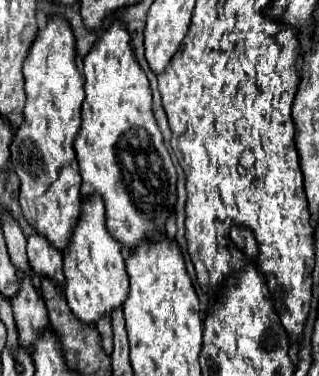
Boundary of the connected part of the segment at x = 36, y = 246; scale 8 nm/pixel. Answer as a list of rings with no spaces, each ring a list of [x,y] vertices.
[[[34,232],[28,236],[28,260],[36,274],[50,276],[60,286],[64,286],[64,272],[62,272],[62,252],[54,248],[42,234]]]

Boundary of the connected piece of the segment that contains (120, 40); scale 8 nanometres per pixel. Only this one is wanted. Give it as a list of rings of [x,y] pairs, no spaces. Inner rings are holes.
[[[114,22],[92,46],[92,50],[86,54],[84,58],[84,90],[86,90],[86,98],[84,98],[84,104],[82,104],[82,126],[80,126],[80,132],[74,140],[74,150],[76,150],[76,156],[78,156],[78,164],[80,164],[80,174],[82,174],[82,196],[90,196],[90,194],[100,194],[104,204],[106,204],[106,226],[108,230],[114,234],[114,238],[118,242],[124,244],[124,248],[128,250],[134,250],[134,244],[140,244],[144,238],[148,236],[154,236],[156,232],[164,230],[164,224],[166,224],[166,218],[170,216],[170,212],[174,210],[174,204],[176,204],[176,170],[174,170],[174,164],[170,160],[170,154],[162,142],[162,134],[158,130],[158,124],[154,120],[154,114],[152,114],[152,92],[150,92],[150,84],[148,84],[148,78],[146,78],[146,72],[140,68],[140,64],[136,62],[136,56],[134,56],[134,48],[130,44],[130,34],[128,34],[128,28],[126,24],[122,22]]]

